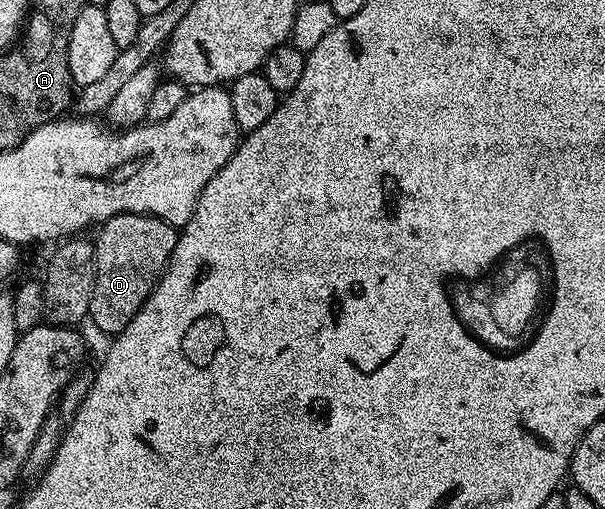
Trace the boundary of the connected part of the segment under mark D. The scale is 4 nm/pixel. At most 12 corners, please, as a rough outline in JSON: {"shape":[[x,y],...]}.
{"shape":[[120,213],[93,247],[88,320],[116,335],[169,265],[178,230]]}

